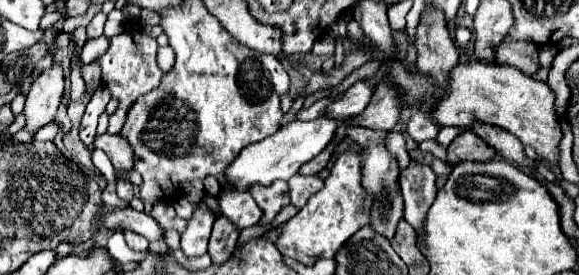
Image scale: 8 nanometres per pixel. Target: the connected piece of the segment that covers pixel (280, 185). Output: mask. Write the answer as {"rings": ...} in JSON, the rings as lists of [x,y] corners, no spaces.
{"rings":[[[276,181],[270,187],[252,187],[250,189],[254,201],[258,203],[258,207],[262,209],[264,217],[262,217],[262,225],[270,227],[270,223],[274,221],[274,217],[278,215],[278,211],[290,203],[290,195],[288,195],[288,183],[286,181]]]}

